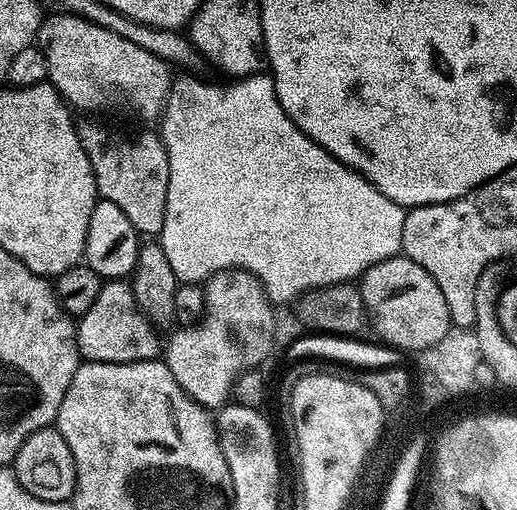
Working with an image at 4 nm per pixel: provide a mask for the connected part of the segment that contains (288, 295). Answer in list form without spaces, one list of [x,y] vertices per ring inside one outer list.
[[[257,74],[233,79],[232,84],[207,84],[204,80],[191,80],[191,75],[173,79],[168,99],[164,102],[162,123],[158,129],[164,141],[164,149],[168,152],[168,189],[166,190],[166,222],[162,222],[162,230],[158,237],[160,249],[166,254],[166,262],[170,262],[170,270],[174,270],[180,284],[200,284],[207,282],[216,272],[239,270],[248,272],[259,280],[273,305],[288,304],[299,301],[305,294],[311,294],[317,288],[328,288],[332,284],[347,284],[364,275],[365,270],[378,262],[388,260],[402,249],[402,226],[405,209],[395,204],[386,194],[382,194],[365,176],[361,176],[353,168],[347,168],[342,162],[335,160],[327,150],[318,146],[282,110],[278,102],[276,87],[271,75]]]

